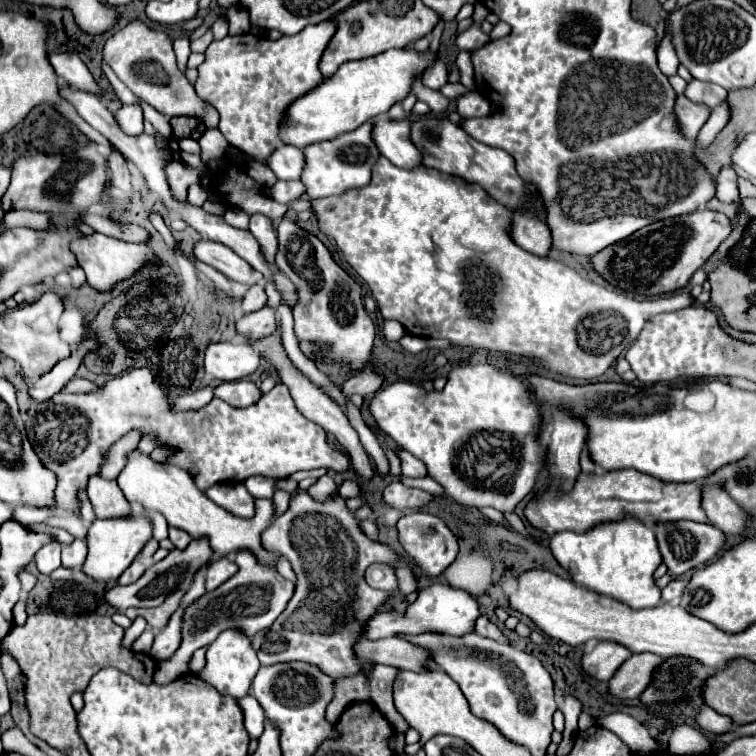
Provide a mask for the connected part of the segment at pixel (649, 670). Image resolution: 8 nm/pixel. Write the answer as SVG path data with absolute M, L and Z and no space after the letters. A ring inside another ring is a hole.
M642 652L642 654L632 654L610 678L610 692L618 698L638 698L652 682L654 670L664 662L664 658L652 654L652 652Z

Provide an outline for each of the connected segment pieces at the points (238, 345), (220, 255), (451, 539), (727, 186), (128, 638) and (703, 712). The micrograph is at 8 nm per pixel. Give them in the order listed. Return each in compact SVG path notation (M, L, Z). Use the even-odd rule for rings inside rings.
M216 342L206 348L204 366L220 382L242 380L258 370L260 356L246 342Z
M200 240L194 244L194 256L206 264L210 264L212 268L220 270L226 278L252 286L258 282L264 282L264 276L260 272L256 272L246 260L242 260L240 256L236 256L236 252L232 252L228 246L212 242L212 240Z
M412 512L402 516L398 520L398 540L404 552L414 560L414 564L418 564L422 576L426 578L442 574L456 560L458 554L458 542L454 532L444 524L444 520L428 512Z
M729 165L720 168L716 196L723 203L741 202L737 188L737 174Z
M138 616L134 622L132 622L132 626L126 630L126 636L124 636L124 646L130 646L144 630L146 630L146 626L148 626L148 622L142 618L142 616Z
M700 706L698 718L696 718L698 726L706 732L716 732L716 734L724 734L728 730L732 730L732 720L728 720L726 716L720 716L716 710L712 710L710 706Z

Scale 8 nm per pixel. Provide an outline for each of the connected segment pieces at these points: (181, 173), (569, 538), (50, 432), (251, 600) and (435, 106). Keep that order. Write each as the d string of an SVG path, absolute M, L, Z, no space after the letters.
M172 162L168 168L166 168L166 176L168 176L168 184L170 184L170 190L174 194L176 200L184 200L186 198L186 190L190 184L194 182L200 182L204 172L198 172L196 168L192 166L184 166L180 162Z
M632 516L616 522L602 522L584 534L560 532L552 536L550 548L562 568L566 568L572 580L588 590L616 598L630 608L650 608L662 602L660 590L654 584L654 570L662 564L662 556L656 544L654 530Z
M138 368L138 370L128 370L128 372L124 372L124 374L116 376L116 378L112 378L112 380L110 380L102 390L98 390L98 392L90 392L90 394L58 392L56 396L52 396L52 400L34 404L34 406L26 412L24 426L26 426L28 438L30 438L32 446L34 446L34 450L38 452L40 460L44 460L44 466L52 468L52 470L56 472L56 476L58 476L56 500L60 500L60 508L62 508L62 510L74 510L74 508L76 508L76 494L78 494L78 490L86 488L86 484L88 484L88 476L92 476L92 472L98 474L100 464L102 464L102 456L108 452L108 448L112 446L112 442L116 442L116 438L124 436L124 434L130 432L132 428L142 428L144 434L148 434L148 432L156 432L158 438L160 438L160 440L158 440L160 446L172 446L172 448L176 448L176 454L174 454L168 462L172 462L172 464L176 464L176 466L188 470L188 472L192 474L192 478L194 478L194 482L196 482L196 486L198 486L200 490L206 490L206 488L210 488L212 484L218 484L218 482L244 482L246 478L256 476L256 474L278 480L278 478L288 478L290 474L294 474L294 472L298 472L298 470L312 470L312 468L326 468L326 470L336 470L336 472L350 470L350 458L348 458L346 454L342 454L342 452L332 450L332 448L326 444L326 432L324 432L324 428L320 428L316 422L304 418L304 416L296 410L296 404L292 404L292 396L290 396L288 388L284 388L284 384L280 384L280 382L278 382L270 392L266 392L256 404L252 404L252 406L248 406L248 408L232 408L232 406L228 406L226 402L214 398L210 404L206 404L204 408L200 408L200 410L196 410L196 412L172 412L170 406L168 406L168 394L166 394L166 388L160 386L160 384L154 380L154 376L152 376L152 372L150 372L148 368Z
M238 550L236 552L236 564L238 574L232 576L228 582L224 582L214 592L204 594L200 600L196 600L192 606L186 608L184 624L182 624L182 644L178 652L164 662L158 662L158 670L154 676L156 684L168 684L176 680L176 676L184 674L188 670L188 660L192 658L194 650L204 648L216 640L216 636L228 628L238 628L248 636L254 636L256 632L268 628L274 624L274 620L284 612L288 600L294 594L294 582L282 578L276 568L264 566L252 550Z
M421 78L414 80L414 94L418 96L418 100L424 100L428 102L428 106L436 112L436 114L446 114L448 108L450 108L450 100L440 94L440 92L434 92L430 88L424 88Z

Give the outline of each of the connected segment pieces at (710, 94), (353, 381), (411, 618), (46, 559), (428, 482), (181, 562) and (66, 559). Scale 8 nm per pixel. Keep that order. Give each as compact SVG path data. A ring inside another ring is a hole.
M690 80L690 84L688 84L684 94L688 98L692 98L692 102L704 102L704 104L708 104L714 110L722 100L726 100L728 90L718 86L718 84L712 84L712 82Z
M368 368L368 370L362 370L358 374L354 374L352 378L348 378L342 386L342 392L346 396L352 396L352 394L360 394L360 396L368 396L368 394L374 394L384 382L384 376L380 372L376 372L374 368Z
M430 584L428 588L418 592L416 602L408 604L406 612L384 610L384 612L376 614L376 618L372 618L368 622L368 632L364 632L364 636L368 640L380 640L380 638L390 638L390 636L398 636L398 634L416 636L416 634L424 634L424 632L464 636L464 634L474 632L474 624L476 624L478 616L480 616L480 606L478 606L476 598L472 598L466 590L452 588L448 584Z
M56 540L44 544L44 546L36 552L36 564L38 564L38 570L40 570L42 574L54 572L54 570L60 566L60 544L58 544Z
M426 476L426 478L416 478L416 480L408 480L408 478L400 478L400 482L404 482L406 486L414 486L414 488L422 488L422 490L426 490L426 492L430 492L432 496L444 496L444 488L440 488L440 484L436 482L436 480L432 480L430 476Z
M202 536L202 538L196 538L196 540L192 540L192 542L188 544L186 550L178 550L178 548L176 548L176 550L172 550L162 562L150 566L138 582L130 584L130 586L114 586L112 590L108 590L108 592L104 594L104 600L106 600L110 606L114 606L116 610L126 610L126 608L130 608L130 606L140 606L140 608L160 606L162 600L166 600L172 592L176 592L176 590L188 590L188 586L190 586L192 580L194 580L194 574L196 574L198 570L202 570L202 568L208 568L210 562L212 562L212 558L216 558L216 554L214 554L214 550L210 548L208 538L204 538L204 536Z
M74 540L70 546L62 546L62 566L82 568L86 554L88 554L86 544L82 540Z

